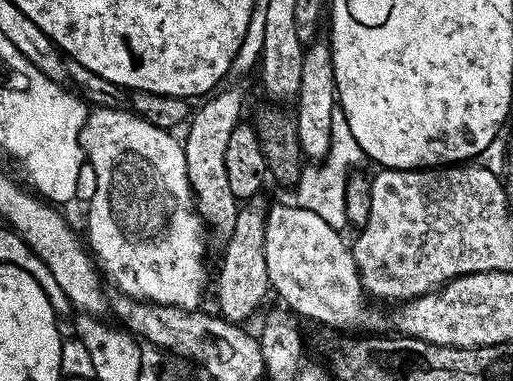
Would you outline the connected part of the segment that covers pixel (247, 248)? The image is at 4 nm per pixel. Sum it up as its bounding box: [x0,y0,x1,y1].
[216,197,270,325]

